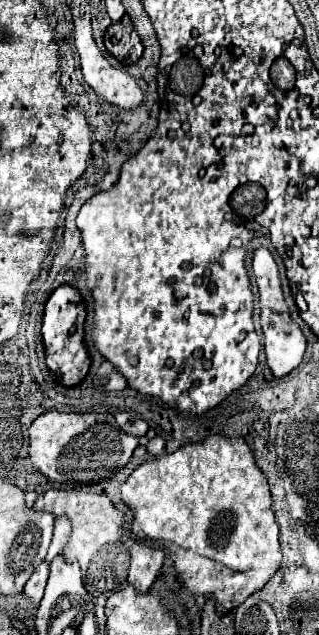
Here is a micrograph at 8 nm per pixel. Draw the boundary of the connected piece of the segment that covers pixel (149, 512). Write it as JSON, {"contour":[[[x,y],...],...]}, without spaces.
{"contour":[[[211,435],[207,437],[203,443],[189,443],[189,445],[183,445],[179,451],[175,453],[167,453],[163,457],[155,457],[151,461],[145,461],[143,465],[139,465],[131,477],[121,485],[121,499],[123,503],[133,511],[133,521],[131,526],[131,532],[138,538],[147,539],[151,541],[163,541],[167,545],[170,545],[169,555],[173,559],[173,565],[175,565],[175,575],[177,579],[185,585],[185,589],[193,595],[193,597],[205,597],[205,599],[215,599],[215,605],[217,605],[217,613],[219,615],[225,615],[225,613],[231,613],[235,611],[249,595],[261,591],[269,579],[275,575],[275,571],[279,569],[281,565],[281,549],[279,549],[279,525],[275,521],[275,515],[273,515],[273,509],[271,509],[271,493],[269,493],[269,485],[267,485],[267,479],[263,475],[263,471],[255,465],[255,459],[253,459],[253,453],[249,449],[249,445],[239,437],[239,439],[225,439],[221,435]]]}

